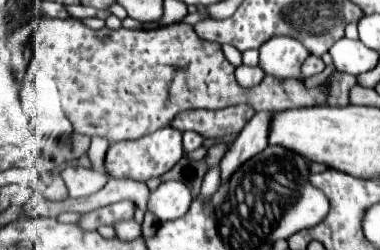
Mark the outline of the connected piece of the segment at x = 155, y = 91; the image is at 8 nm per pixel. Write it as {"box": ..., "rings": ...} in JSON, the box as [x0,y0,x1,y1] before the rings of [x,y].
{"box":[29,17,331,143],"rings":[[[67,17],[67,19],[49,19],[41,21],[39,27],[31,33],[29,47],[33,53],[33,61],[45,67],[61,91],[63,107],[73,123],[73,129],[81,135],[89,137],[105,137],[109,143],[127,141],[127,139],[139,139],[143,135],[149,135],[157,129],[163,129],[171,125],[177,113],[187,109],[219,109],[229,105],[249,105],[255,111],[287,111],[287,109],[299,109],[299,107],[315,107],[315,105],[327,105],[329,99],[329,87],[331,83],[325,81],[315,87],[307,87],[301,79],[277,79],[271,75],[265,75],[263,81],[255,87],[241,87],[235,79],[235,67],[225,59],[221,45],[203,41],[197,37],[191,25],[185,23],[173,23],[159,29],[89,29],[79,19]]]}

